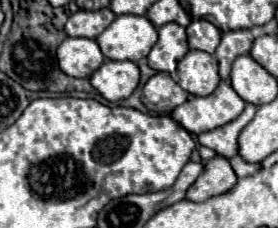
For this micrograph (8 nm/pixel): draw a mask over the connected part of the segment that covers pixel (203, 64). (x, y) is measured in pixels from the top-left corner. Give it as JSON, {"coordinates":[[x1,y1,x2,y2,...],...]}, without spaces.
{"coordinates":[[188,51,176,67,176,81,184,91,206,97,220,83,218,63,204,51]]}

